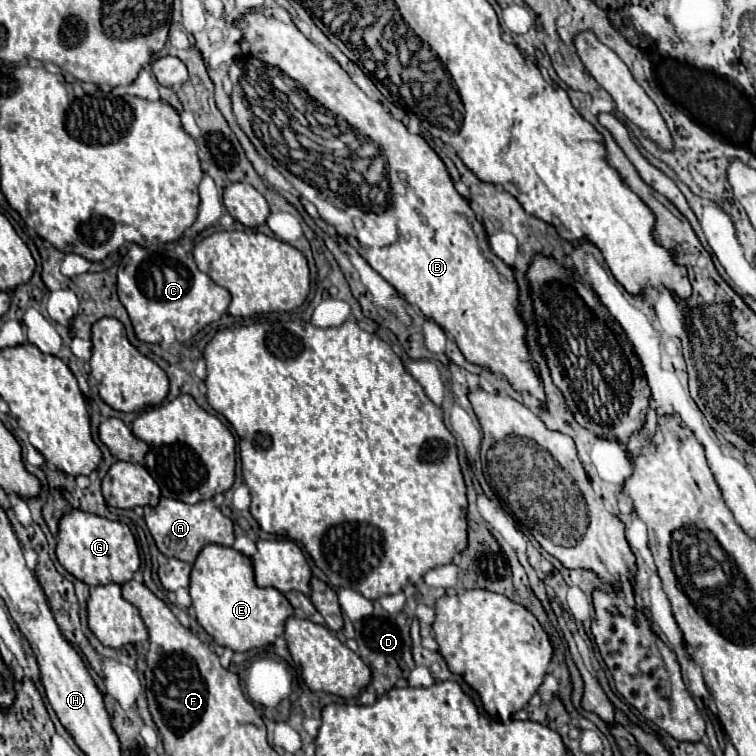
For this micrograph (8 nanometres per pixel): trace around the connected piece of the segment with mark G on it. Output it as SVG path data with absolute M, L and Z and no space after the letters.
M72 512L60 520L56 558L74 578L82 580L88 586L126 584L140 568L138 544L130 528L126 524L86 512Z

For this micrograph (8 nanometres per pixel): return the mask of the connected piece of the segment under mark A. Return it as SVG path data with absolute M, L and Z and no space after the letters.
M160 498L158 506L144 508L144 520L148 524L150 534L156 540L156 546L162 554L184 560L192 564L198 552L206 544L232 546L234 544L234 524L228 516L220 512L220 508L212 500L204 500L198 504L184 504L174 498Z

